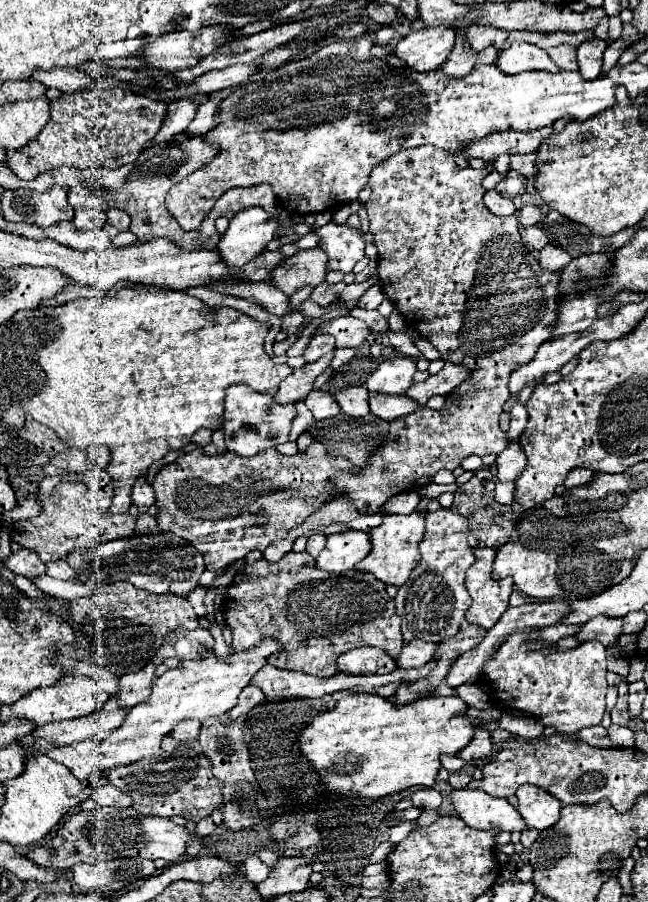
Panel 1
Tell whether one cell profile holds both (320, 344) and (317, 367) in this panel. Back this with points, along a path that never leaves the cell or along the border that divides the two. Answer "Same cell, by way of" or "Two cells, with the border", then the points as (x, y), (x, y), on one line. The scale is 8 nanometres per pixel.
Two cells, with the border (306, 362), (312, 363), (313, 361), (317, 361), (317, 359), (320, 359), (323, 355), (326, 355), (330, 352), (334, 352)

